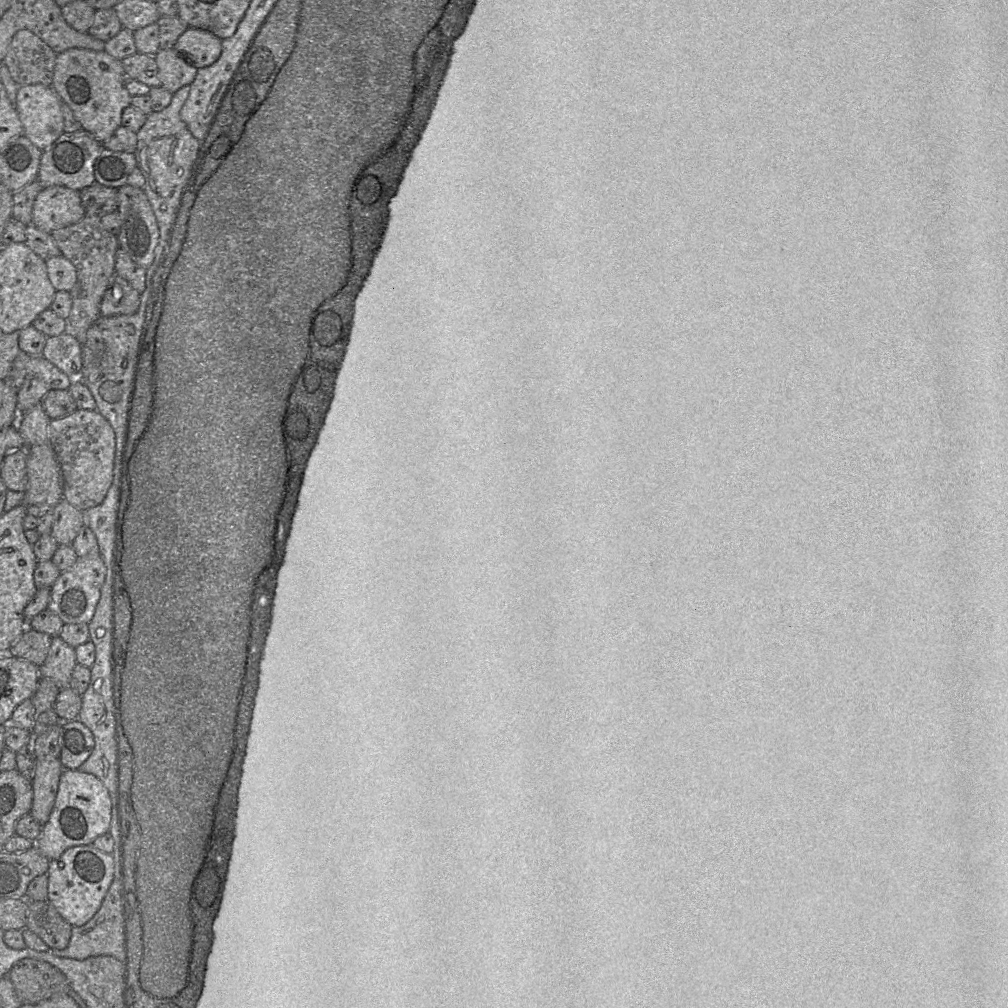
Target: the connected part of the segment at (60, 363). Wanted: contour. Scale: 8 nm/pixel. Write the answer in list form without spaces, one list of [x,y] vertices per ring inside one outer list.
[[[67,331],[58,335],[47,337],[41,355],[55,365],[59,370],[71,378],[77,378],[81,371],[81,344]]]

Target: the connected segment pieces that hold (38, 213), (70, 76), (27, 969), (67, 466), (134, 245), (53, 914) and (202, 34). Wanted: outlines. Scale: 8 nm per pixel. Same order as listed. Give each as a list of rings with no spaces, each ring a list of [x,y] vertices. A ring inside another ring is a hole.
[[[51,186],[43,188],[34,201],[32,225],[51,234],[57,229],[79,222],[84,216],[80,191]]]
[[[73,48],[57,54],[52,88],[60,100],[72,109],[82,126],[81,130],[90,133],[99,142],[104,142],[121,126],[123,111],[131,105],[132,96],[124,86],[126,77],[122,60],[115,59],[105,51]]]
[[[34,958],[17,961],[7,977],[22,1004],[37,1004],[54,994],[66,994],[66,988],[71,988],[59,969]]]
[[[76,409],[70,415],[50,420],[48,442],[59,461],[63,499],[80,511],[99,505],[112,482],[115,435],[98,411]]]
[[[128,184],[117,189],[121,218],[117,234],[122,248],[139,266],[147,269],[154,258],[159,230],[154,212],[143,189]]]
[[[47,899],[27,901],[26,928],[49,947],[64,949],[69,943],[72,926]]]
[[[188,28],[177,40],[174,49],[183,53],[188,65],[197,69],[216,62],[222,51],[222,40],[214,34],[197,28]]]

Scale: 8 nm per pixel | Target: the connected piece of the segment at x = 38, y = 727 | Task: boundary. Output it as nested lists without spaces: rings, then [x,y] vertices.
[[[40,678],[37,690],[32,698],[34,726],[31,732],[33,737],[42,734],[47,728],[62,722],[55,710],[56,699],[61,689],[51,679]]]

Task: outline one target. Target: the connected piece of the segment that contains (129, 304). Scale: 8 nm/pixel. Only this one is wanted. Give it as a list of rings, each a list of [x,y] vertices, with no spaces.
[[[114,274],[100,302],[101,316],[135,313],[139,307],[140,295],[126,280]]]

